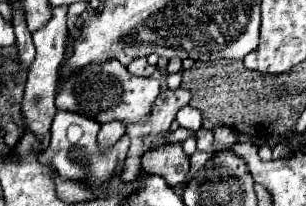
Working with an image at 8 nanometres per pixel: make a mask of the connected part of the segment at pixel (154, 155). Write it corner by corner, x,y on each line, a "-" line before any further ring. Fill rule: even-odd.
170,143
162,149
146,151
142,155
142,169
146,173
164,177
170,187
176,187
186,181
190,163
188,163
188,155
182,151
182,145

